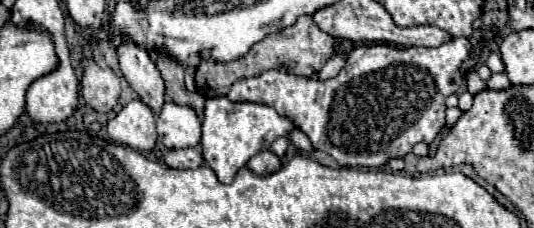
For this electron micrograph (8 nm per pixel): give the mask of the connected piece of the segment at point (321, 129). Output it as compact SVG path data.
M453 37L439 47L397 47L389 43L359 45L349 53L345 69L341 69L335 79L307 79L271 69L261 77L237 81L227 97L233 103L251 101L273 105L281 117L289 117L293 125L311 139L315 149L329 153L341 167L381 167L393 157L407 155L415 143L431 143L437 137L445 125L443 101L451 93L457 93L457 87L463 83L459 65L469 57L469 51L471 43L467 37Z

